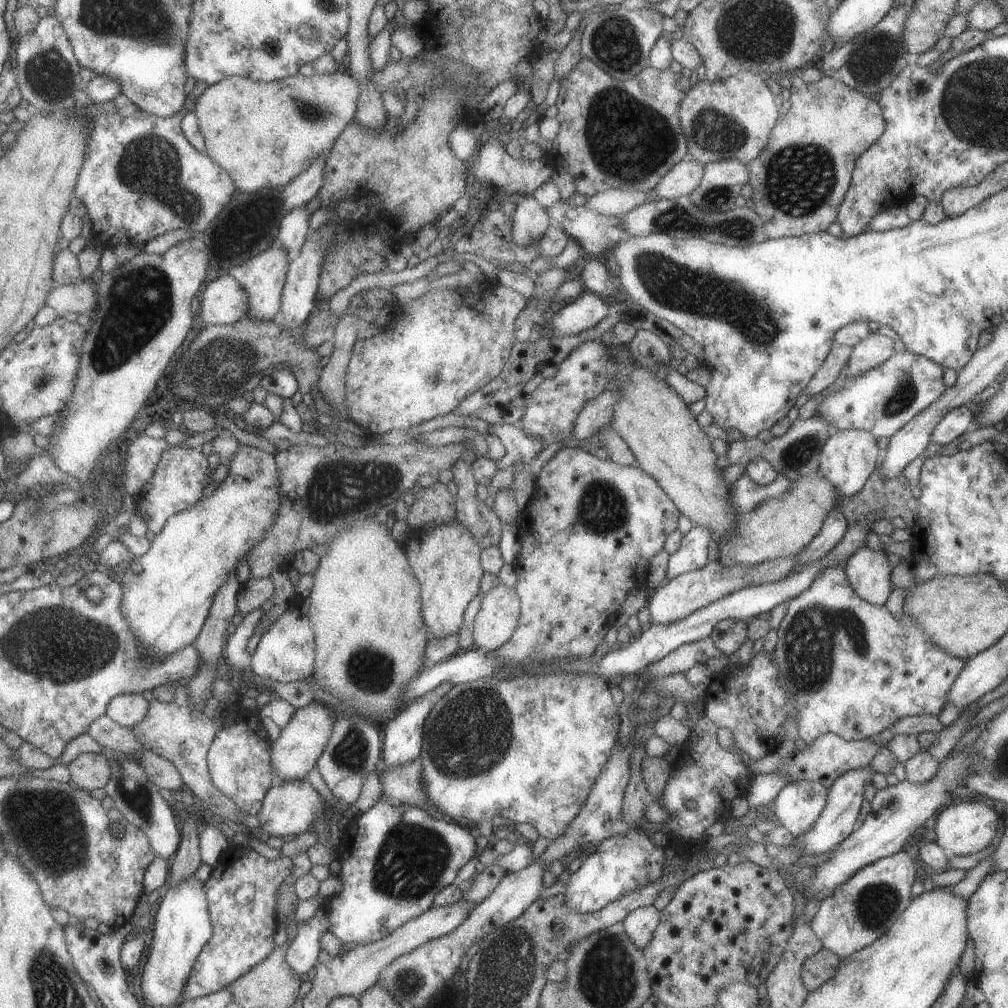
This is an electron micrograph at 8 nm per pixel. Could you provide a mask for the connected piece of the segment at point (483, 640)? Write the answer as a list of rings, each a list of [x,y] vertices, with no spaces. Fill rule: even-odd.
[[[500,585],[484,595],[482,607],[472,626],[476,648],[498,651],[520,628],[523,600],[518,588]]]

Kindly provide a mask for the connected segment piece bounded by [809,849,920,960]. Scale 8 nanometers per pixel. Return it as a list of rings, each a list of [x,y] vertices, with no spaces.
[[[904,849],[892,856],[864,865],[840,886],[824,897],[820,909],[810,922],[813,933],[840,960],[862,950],[878,940],[908,908],[912,897],[912,884],[917,880],[917,862]]]

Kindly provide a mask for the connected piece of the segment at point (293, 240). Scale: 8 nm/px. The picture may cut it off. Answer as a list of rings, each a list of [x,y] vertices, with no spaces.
[[[307,205],[286,212],[277,243],[284,245],[288,252],[291,252],[292,259],[297,259],[303,253],[304,245],[308,242],[308,234],[312,228],[312,214]]]

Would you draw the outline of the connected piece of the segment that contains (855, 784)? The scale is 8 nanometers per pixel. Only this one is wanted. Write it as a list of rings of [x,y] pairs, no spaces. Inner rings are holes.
[[[868,765],[849,770],[834,781],[834,784],[829,788],[827,805],[824,807],[820,818],[808,832],[794,839],[794,841],[802,843],[803,855],[812,854],[812,856],[816,856],[822,854],[827,850],[834,849],[847,836],[850,836],[850,833],[854,830],[854,822],[858,820],[858,814],[861,813],[865,788],[868,783],[873,783],[872,777],[875,773],[874,767]]]

